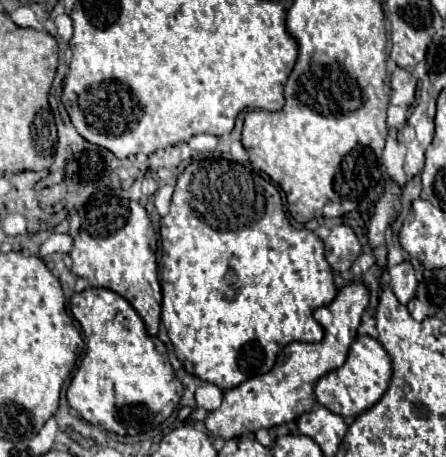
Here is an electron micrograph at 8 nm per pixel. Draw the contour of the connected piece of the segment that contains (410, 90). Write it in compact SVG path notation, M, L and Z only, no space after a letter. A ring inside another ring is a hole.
M394 68L392 72L392 96L390 104L408 108L414 102L414 92L416 92L416 78L406 72L404 68Z

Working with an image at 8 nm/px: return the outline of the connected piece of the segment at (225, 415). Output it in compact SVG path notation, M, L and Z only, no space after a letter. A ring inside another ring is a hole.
M362 282L348 284L342 288L336 298L324 306L318 308L314 314L326 316L320 318L320 324L324 328L324 338L318 344L306 344L306 342L292 342L288 344L282 354L278 356L274 368L262 376L254 376L240 386L226 390L222 398L222 406L218 410L208 412L204 426L214 438L238 438L238 436L250 436L258 432L260 428L272 428L286 422L292 422L300 418L300 414L312 410L314 406L314 384L324 374L340 368L346 360L348 348L354 342L356 328L360 324L362 306L368 306L368 290Z

